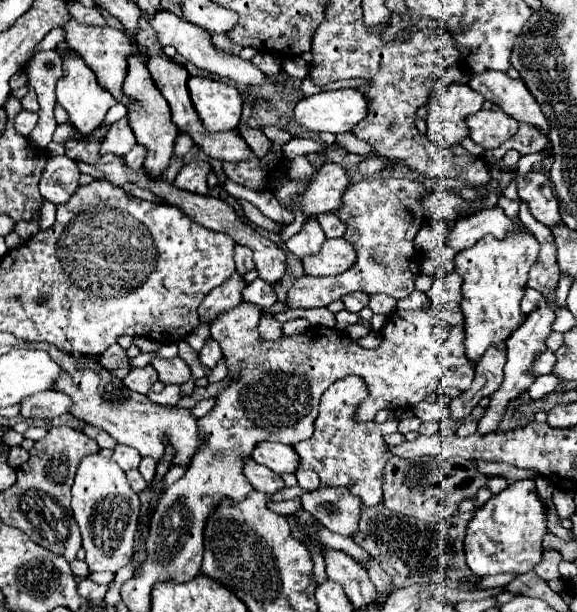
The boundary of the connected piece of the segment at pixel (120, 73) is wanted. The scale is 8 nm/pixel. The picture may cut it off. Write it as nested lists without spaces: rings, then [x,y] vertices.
[[[70,19],[70,23],[64,27],[64,31],[66,31],[66,43],[74,51],[78,51],[84,57],[84,61],[92,67],[98,83],[106,91],[110,91],[116,97],[118,103],[130,107],[132,99],[126,97],[126,93],[122,91],[122,83],[124,83],[124,77],[126,77],[126,69],[128,69],[128,57],[130,55],[140,57],[140,53],[134,51],[134,45],[130,43],[130,39],[122,31],[116,31],[112,27],[90,27],[90,25],[82,25],[74,19]]]

